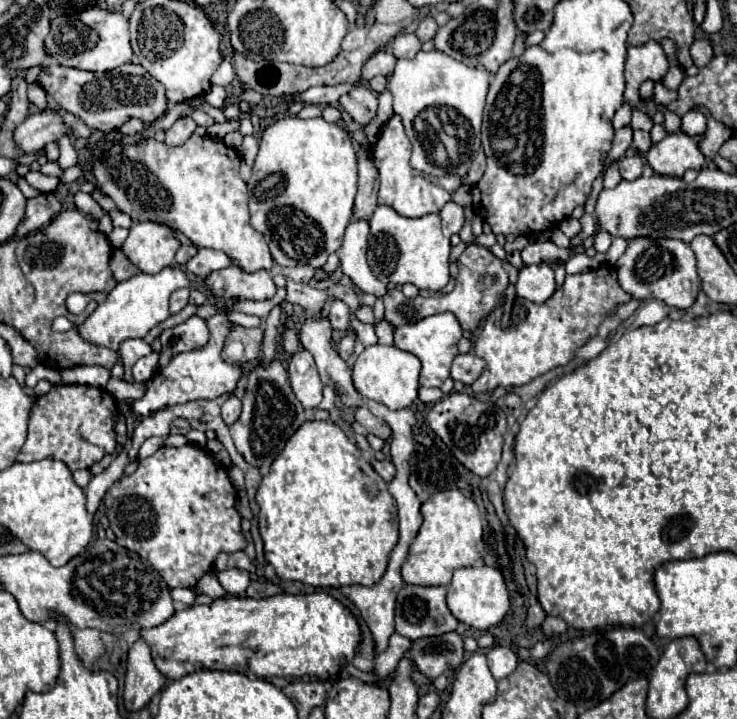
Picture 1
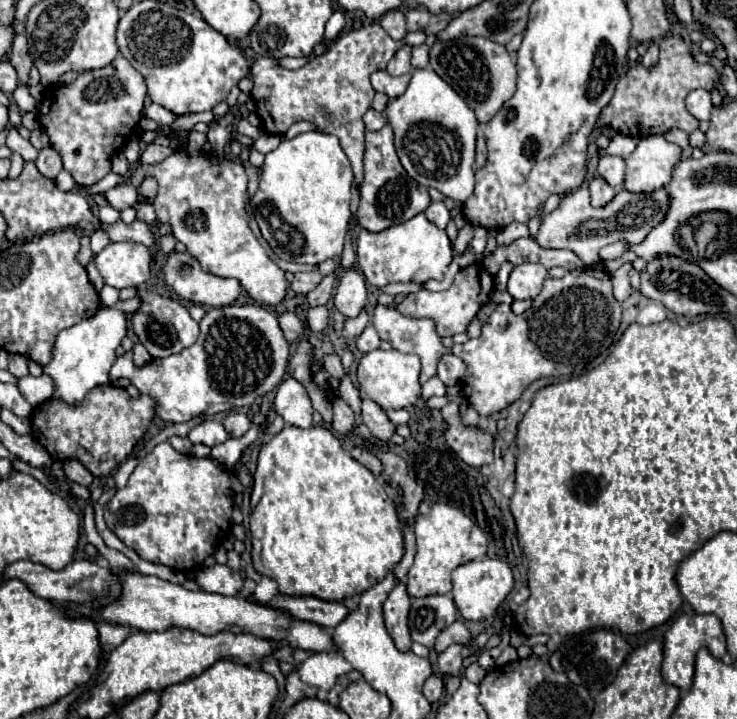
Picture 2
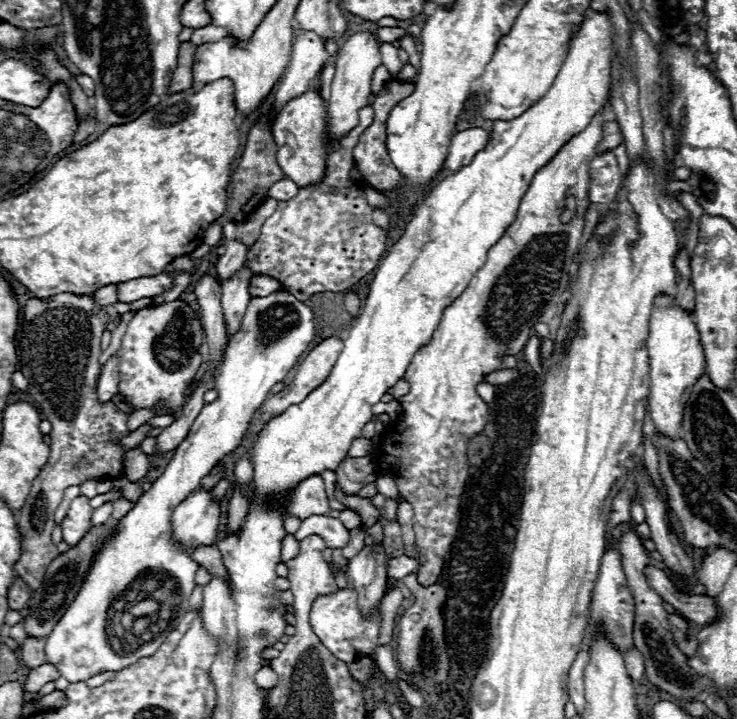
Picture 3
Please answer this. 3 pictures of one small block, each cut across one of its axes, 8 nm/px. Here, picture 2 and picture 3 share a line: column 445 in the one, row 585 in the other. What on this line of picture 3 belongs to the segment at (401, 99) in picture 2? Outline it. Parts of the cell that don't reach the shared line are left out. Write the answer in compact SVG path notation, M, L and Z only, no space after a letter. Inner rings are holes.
M278 290L264 298L250 298L242 326L230 338L224 362L220 366L220 376L216 378L214 384L218 398L210 404L204 404L204 408L192 422L188 436L174 450L174 456L170 458L164 472L152 482L152 488L140 496L136 506L124 518L120 518L118 534L102 542L90 566L90 574L86 574L86 582L82 582L82 590L78 590L78 598L74 598L74 602L66 608L66 614L62 614L62 618L58 620L58 626L54 626L54 630L46 638L46 648L44 648L46 658L60 670L60 674L68 682L82 682L104 670L124 670L138 658L154 654L158 646L170 636L170 632L176 630L178 622L188 612L188 598L192 594L192 588L196 586L194 574L198 570L198 564L190 558L190 554L184 550L180 542L172 542L172 512L200 486L200 480L208 476L208 472L228 452L240 446L240 440L244 438L244 432L248 430L250 420L256 414L258 406L266 400L270 388L282 382L284 376L294 368L294 364L300 360L308 344L314 340L314 334L316 332L314 332L312 310L304 302L290 296L288 292ZM142 600L154 600L160 608L148 614L150 622L148 628L136 634L134 626L132 630L126 630L122 626L122 616L130 614L128 610Z

